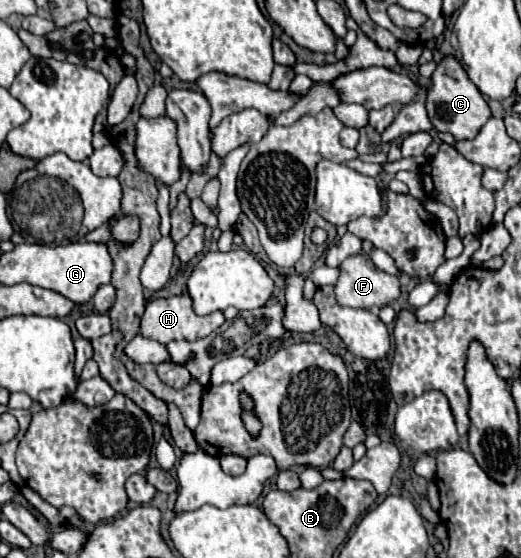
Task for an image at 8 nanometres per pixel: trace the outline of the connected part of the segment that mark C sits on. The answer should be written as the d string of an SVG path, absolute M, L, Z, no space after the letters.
M444 56L438 68L434 70L432 84L426 92L426 110L428 110L432 126L438 132L450 132L454 138L460 138L460 140L474 138L478 130L486 124L486 120L490 118L490 108L484 96L470 82L470 78L466 78L462 64L454 56Z

